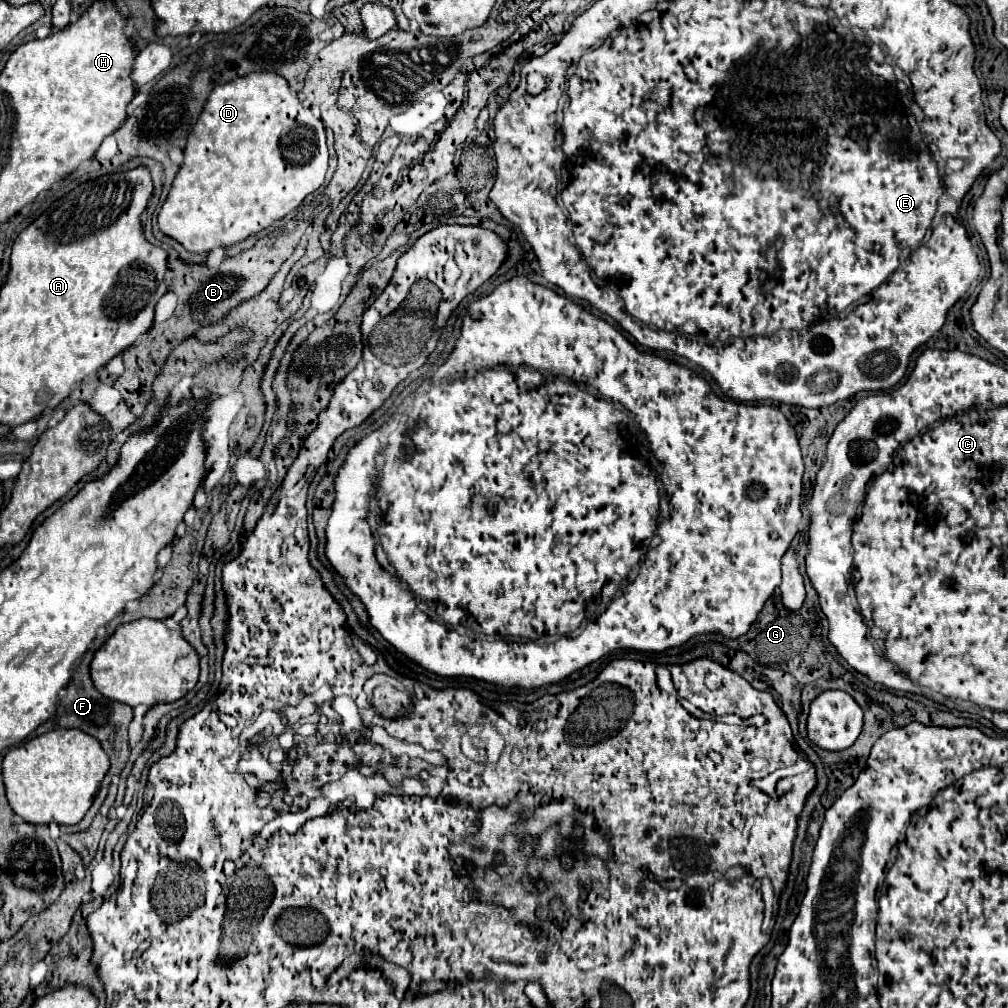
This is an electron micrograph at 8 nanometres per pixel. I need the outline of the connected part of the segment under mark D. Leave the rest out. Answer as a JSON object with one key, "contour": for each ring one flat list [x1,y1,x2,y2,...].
{"contour":[[254,72,236,78,210,92,198,122,190,130,184,162,158,214,158,228,192,254,238,244,296,210,308,194,322,186,326,168,328,150,324,124,310,108,300,104,298,94,288,88,288,82,272,72]]}

